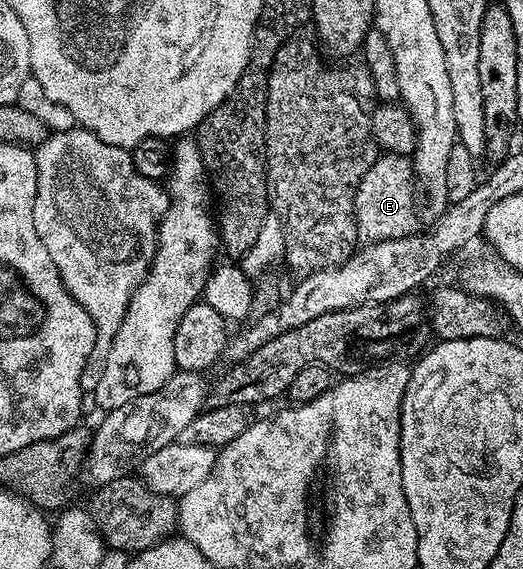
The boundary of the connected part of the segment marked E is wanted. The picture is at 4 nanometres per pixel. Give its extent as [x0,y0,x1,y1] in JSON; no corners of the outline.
[354,152,419,243]

